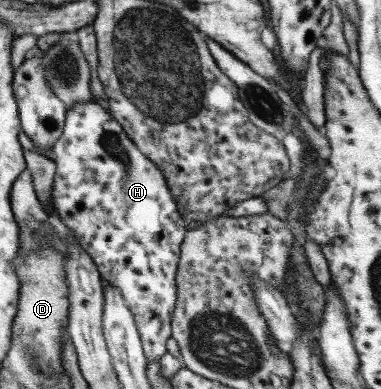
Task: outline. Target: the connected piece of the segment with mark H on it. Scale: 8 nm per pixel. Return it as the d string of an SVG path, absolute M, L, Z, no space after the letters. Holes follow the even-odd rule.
M86 101L86 103L76 103L74 107L70 107L70 111L65 114L65 126L63 127L63 133L60 138L56 139L56 143L53 146L54 162L56 163L56 172L52 189L52 200L56 214L60 217L60 220L70 229L74 231L74 236L78 239L78 243L86 249L86 252L92 257L95 266L98 267L98 272L101 274L101 278L106 279L110 283L114 283L126 305L132 311L135 318L135 323L140 333L141 343L143 346L144 354L147 361L158 361L168 352L166 349L166 342L168 338L172 336L172 314L174 312L174 306L176 306L176 272L178 272L178 262L180 258L180 245L188 226L185 219L182 218L174 197L170 194L170 188L166 184L164 173L154 164L142 151L134 144L134 141L128 137L124 128L110 115L110 111L107 110L102 104L96 103L96 101ZM86 170L92 170L92 180L86 180Z

